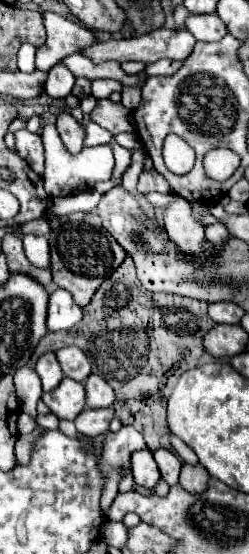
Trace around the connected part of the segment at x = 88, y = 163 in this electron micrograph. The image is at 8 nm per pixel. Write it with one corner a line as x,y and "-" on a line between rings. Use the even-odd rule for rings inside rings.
53,124
43,126
41,132
43,138
43,148
45,148
45,190
49,196
73,196
79,192
93,190
97,182
105,182
111,178
115,158
113,158
113,148
111,144
99,144
99,146
87,146
83,148
77,156
69,154
57,134
57,128

